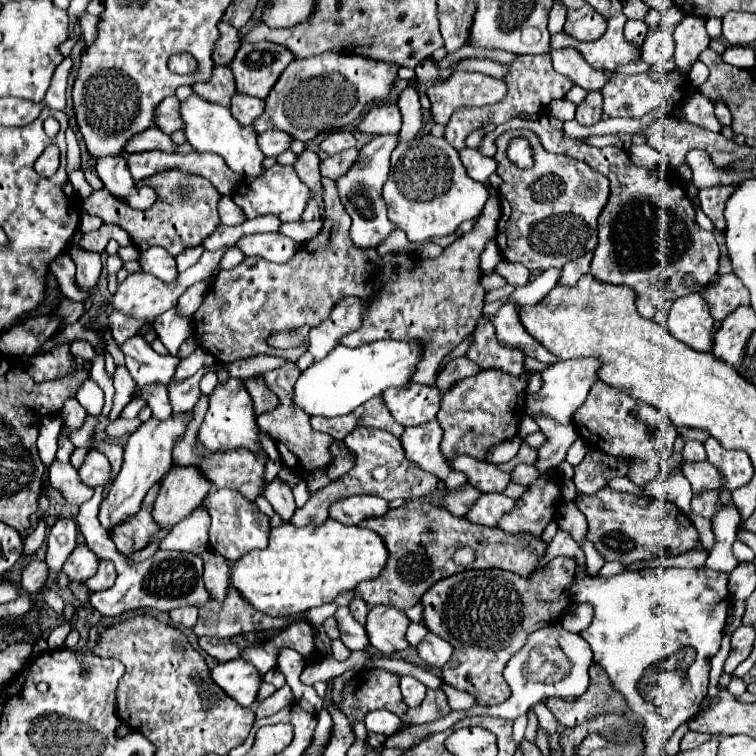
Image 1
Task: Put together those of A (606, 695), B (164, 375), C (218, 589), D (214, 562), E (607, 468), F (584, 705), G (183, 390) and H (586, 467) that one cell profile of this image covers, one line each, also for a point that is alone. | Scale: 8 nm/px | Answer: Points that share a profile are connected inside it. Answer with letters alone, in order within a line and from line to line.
A F
B
C D
E H
G

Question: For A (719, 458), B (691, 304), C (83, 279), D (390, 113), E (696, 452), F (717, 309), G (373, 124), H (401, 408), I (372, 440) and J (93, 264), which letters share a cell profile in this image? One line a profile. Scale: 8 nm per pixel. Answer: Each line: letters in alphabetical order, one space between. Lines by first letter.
A
B
C J
D G
E
F
H
I

